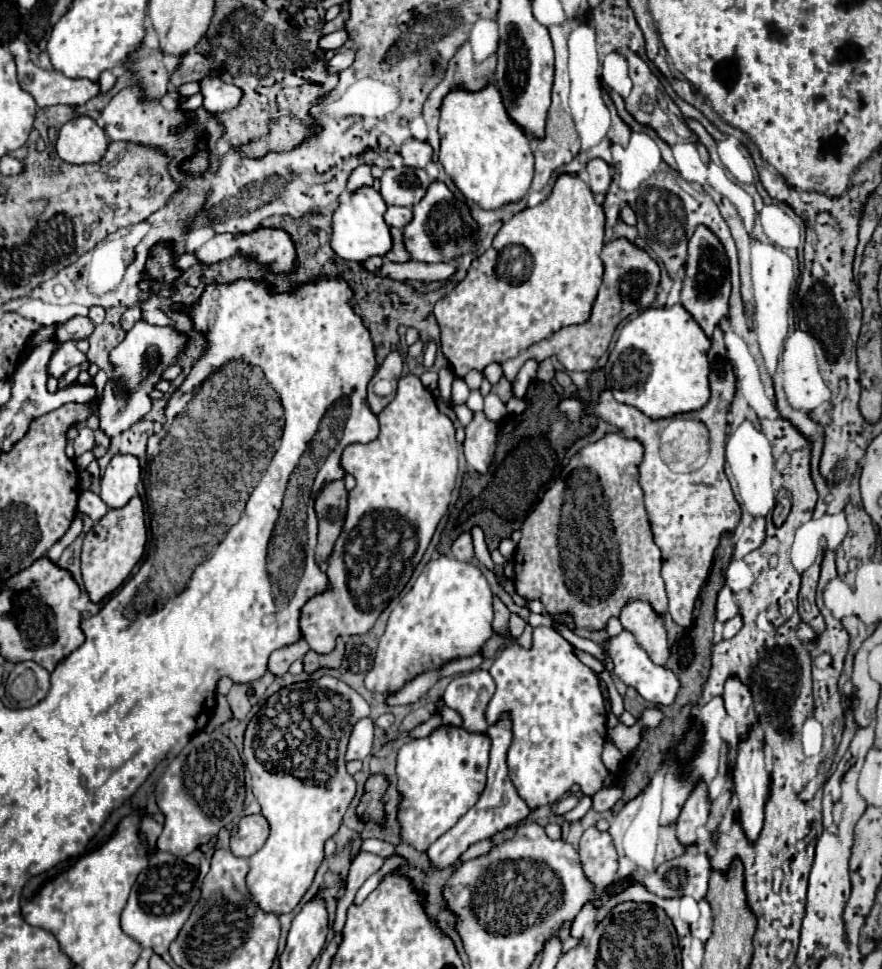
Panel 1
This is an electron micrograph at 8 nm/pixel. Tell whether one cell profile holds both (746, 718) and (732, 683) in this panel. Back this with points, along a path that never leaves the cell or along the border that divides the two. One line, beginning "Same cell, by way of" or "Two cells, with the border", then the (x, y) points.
Same cell, by way of (742, 720)

